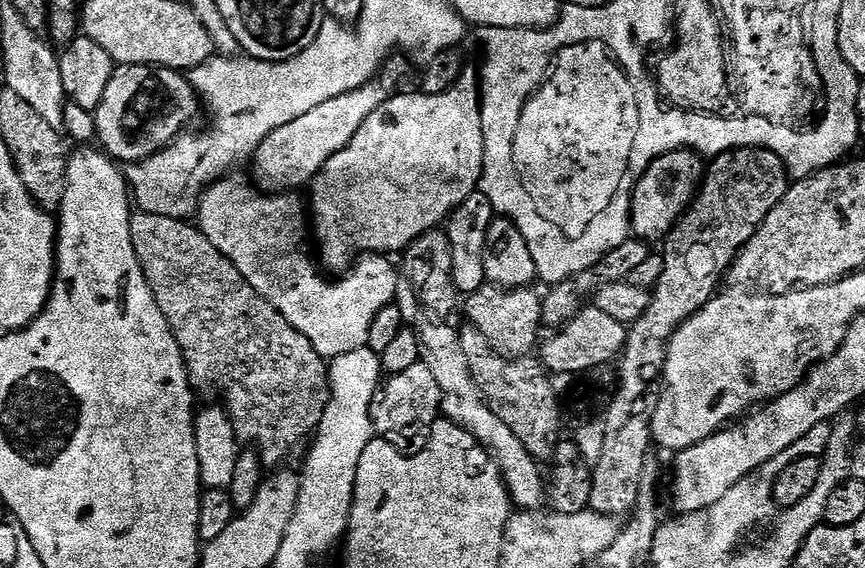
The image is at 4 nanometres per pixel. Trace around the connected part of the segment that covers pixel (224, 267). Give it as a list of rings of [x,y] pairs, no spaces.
[[[136,210],[133,211],[130,218],[130,238],[134,242],[134,254],[142,266],[142,274],[154,294],[154,302],[158,302],[158,310],[162,310],[162,318],[166,318],[166,322],[172,331],[172,336],[178,342],[180,353],[184,356],[184,365],[188,367],[188,378],[193,389],[197,393],[220,392],[221,398],[224,399],[222,401],[223,407],[226,409],[228,417],[232,420],[232,426],[236,431],[236,439],[245,445],[251,446],[260,456],[262,465],[283,465],[280,463],[304,439],[307,438],[308,440],[315,433],[319,423],[322,422],[323,412],[326,410],[329,400],[329,365],[326,363],[325,357],[320,356],[318,350],[314,350],[314,346],[310,346],[310,338],[306,338],[306,334],[298,334],[298,330],[294,330],[294,326],[290,326],[286,322],[286,318],[282,318],[282,314],[278,314],[274,310],[274,306],[270,306],[270,302],[263,300],[248,285],[246,278],[242,278],[242,274],[238,274],[238,270],[234,270],[234,266],[228,258],[218,250],[214,250],[210,238],[206,238],[201,234],[199,227],[195,223],[188,220],[166,218],[162,214],[150,214],[149,212]]]

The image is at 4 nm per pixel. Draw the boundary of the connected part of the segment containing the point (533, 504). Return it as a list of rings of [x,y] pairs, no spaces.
[[[407,282],[397,283],[394,308],[401,312],[403,323],[415,333],[420,351],[419,363],[424,364],[430,374],[434,374],[438,390],[442,390],[441,413],[459,428],[469,432],[488,451],[488,455],[500,468],[500,476],[508,487],[508,499],[517,509],[539,509],[546,500],[546,480],[542,475],[542,468],[540,472],[536,465],[539,464],[537,457],[528,453],[518,434],[514,434],[514,430],[510,430],[510,426],[506,426],[506,422],[502,422],[502,418],[498,418],[498,414],[494,414],[494,410],[490,410],[490,406],[484,401],[483,394],[470,374],[466,354],[462,354],[459,331],[448,324],[439,324],[436,321],[439,319],[425,312],[416,289],[411,288]]]

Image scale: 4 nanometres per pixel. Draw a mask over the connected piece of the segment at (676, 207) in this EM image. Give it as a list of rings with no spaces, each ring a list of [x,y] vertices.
[[[691,150],[667,152],[662,154],[644,171],[642,178],[632,191],[632,222],[630,232],[635,239],[649,242],[663,241],[668,231],[684,215],[696,195],[702,179],[701,157]]]

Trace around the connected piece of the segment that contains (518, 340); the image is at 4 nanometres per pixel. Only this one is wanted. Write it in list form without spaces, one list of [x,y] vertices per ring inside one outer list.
[[[485,282],[477,292],[467,293],[464,312],[468,315],[467,323],[480,333],[486,342],[499,356],[515,358],[535,353],[542,331],[541,293],[535,292],[535,287],[526,288],[495,288]]]

